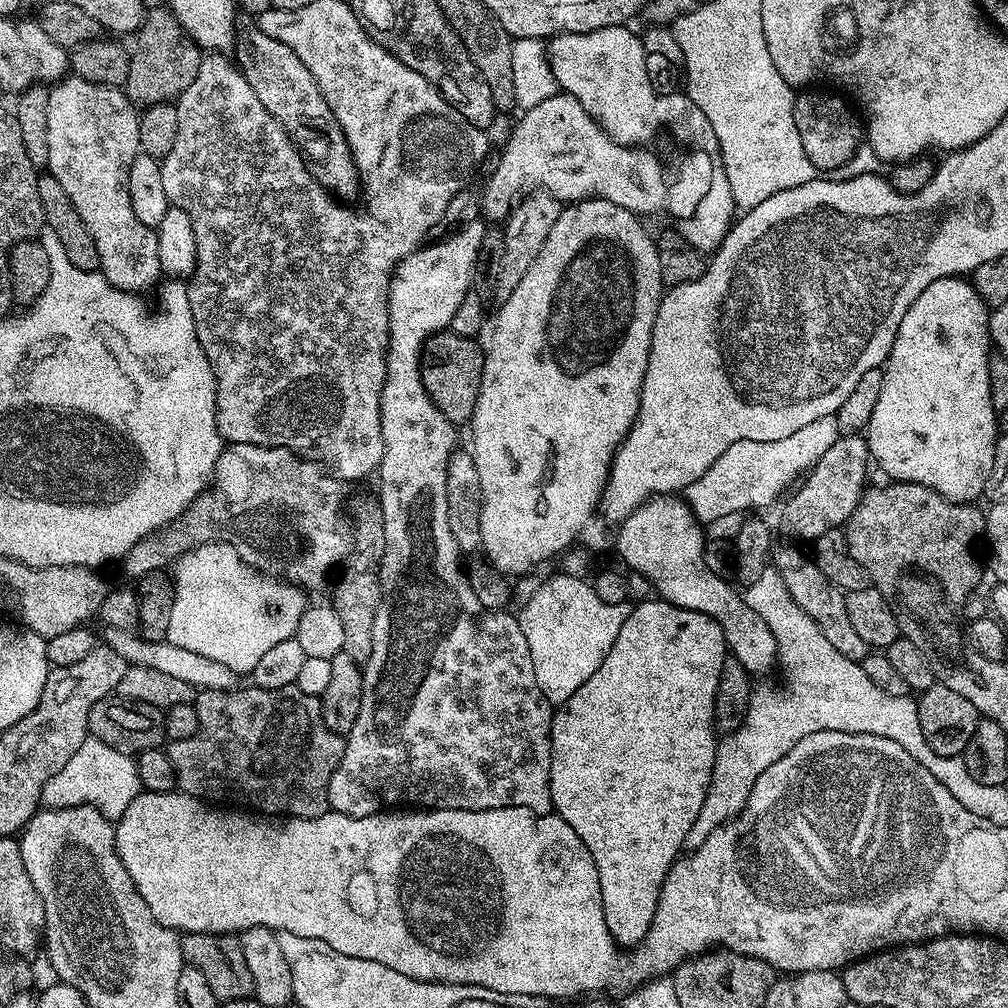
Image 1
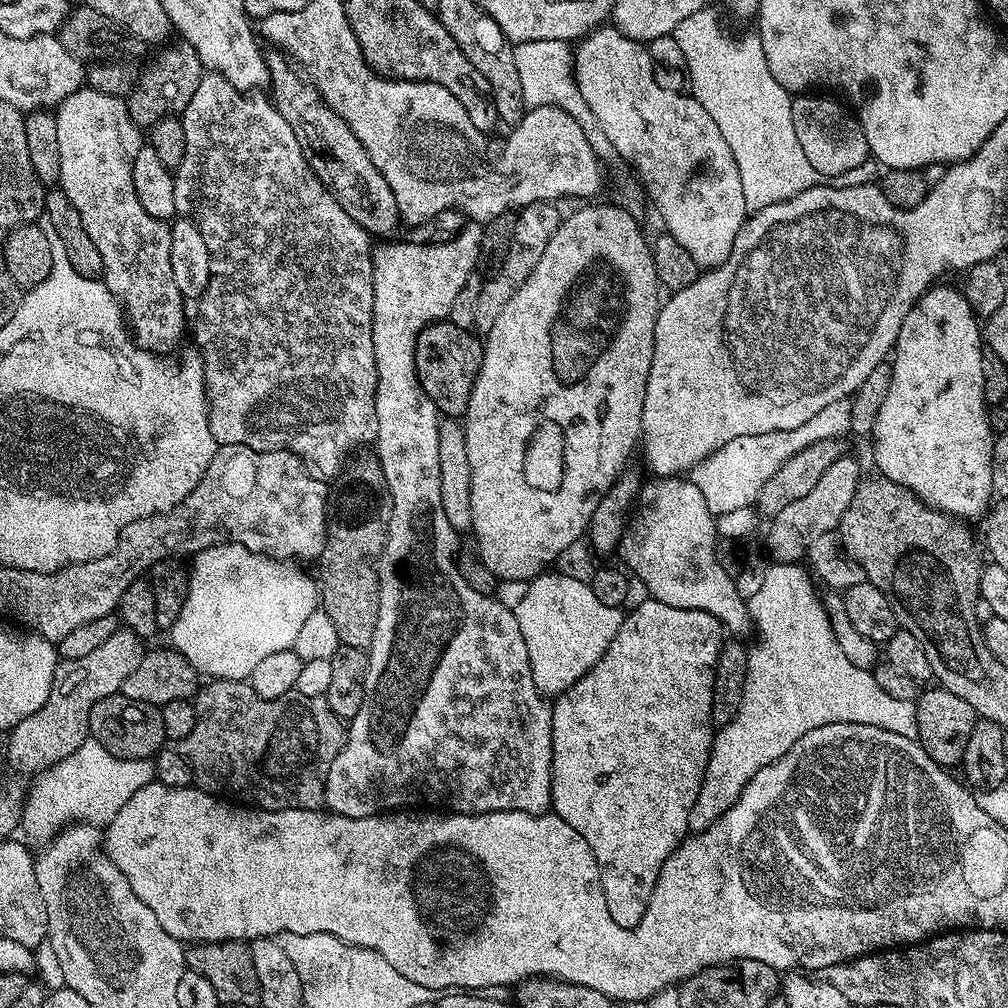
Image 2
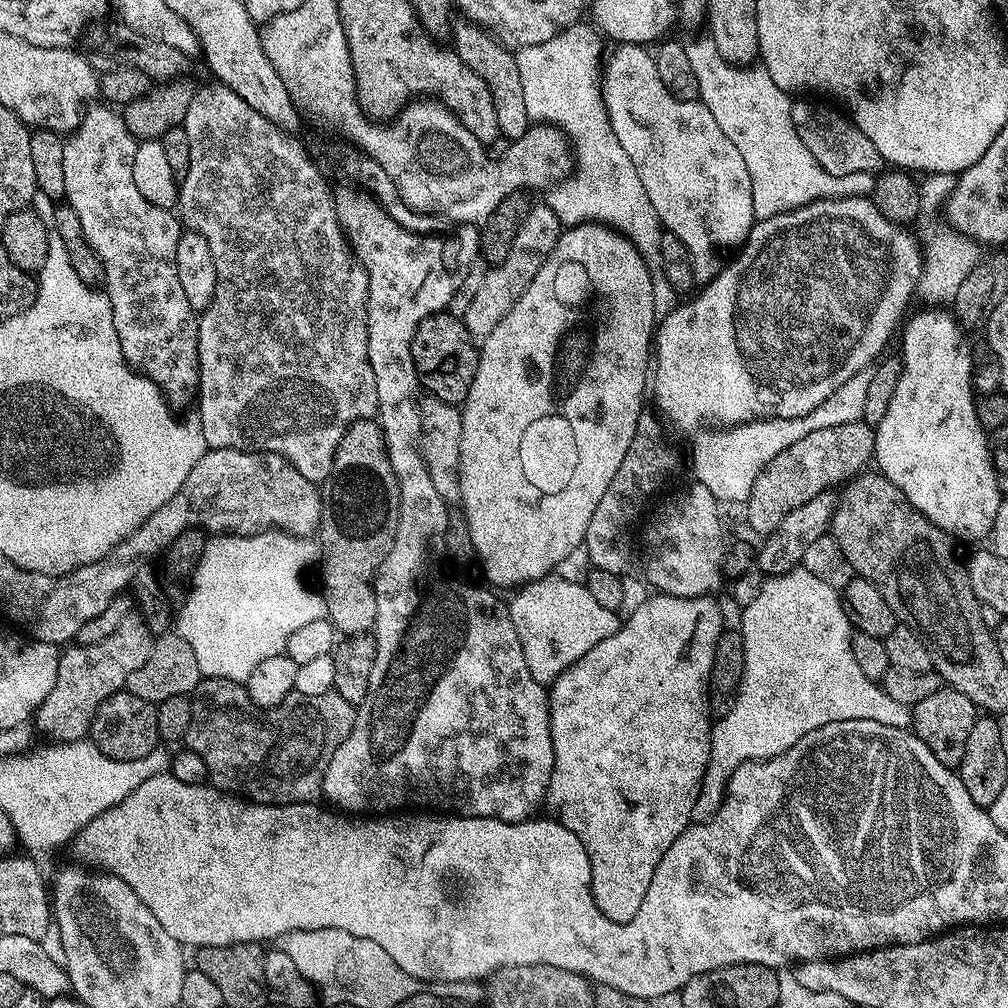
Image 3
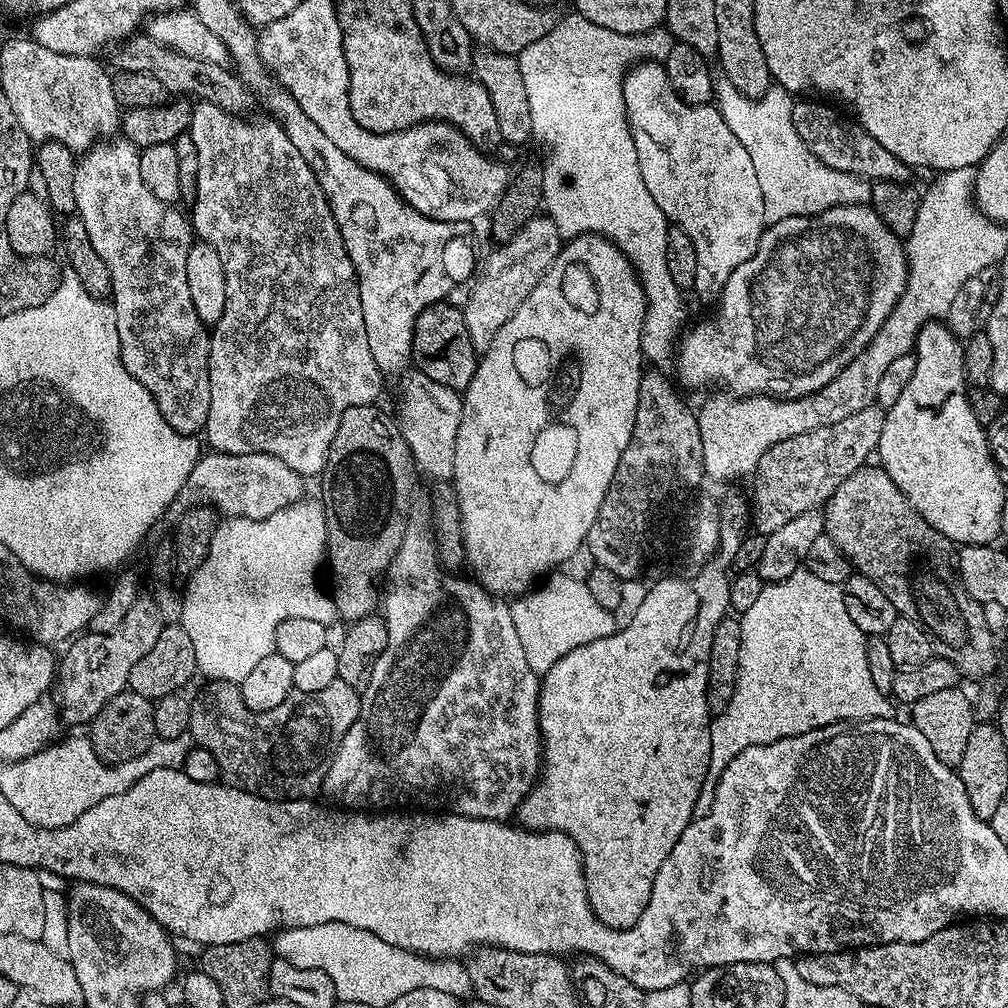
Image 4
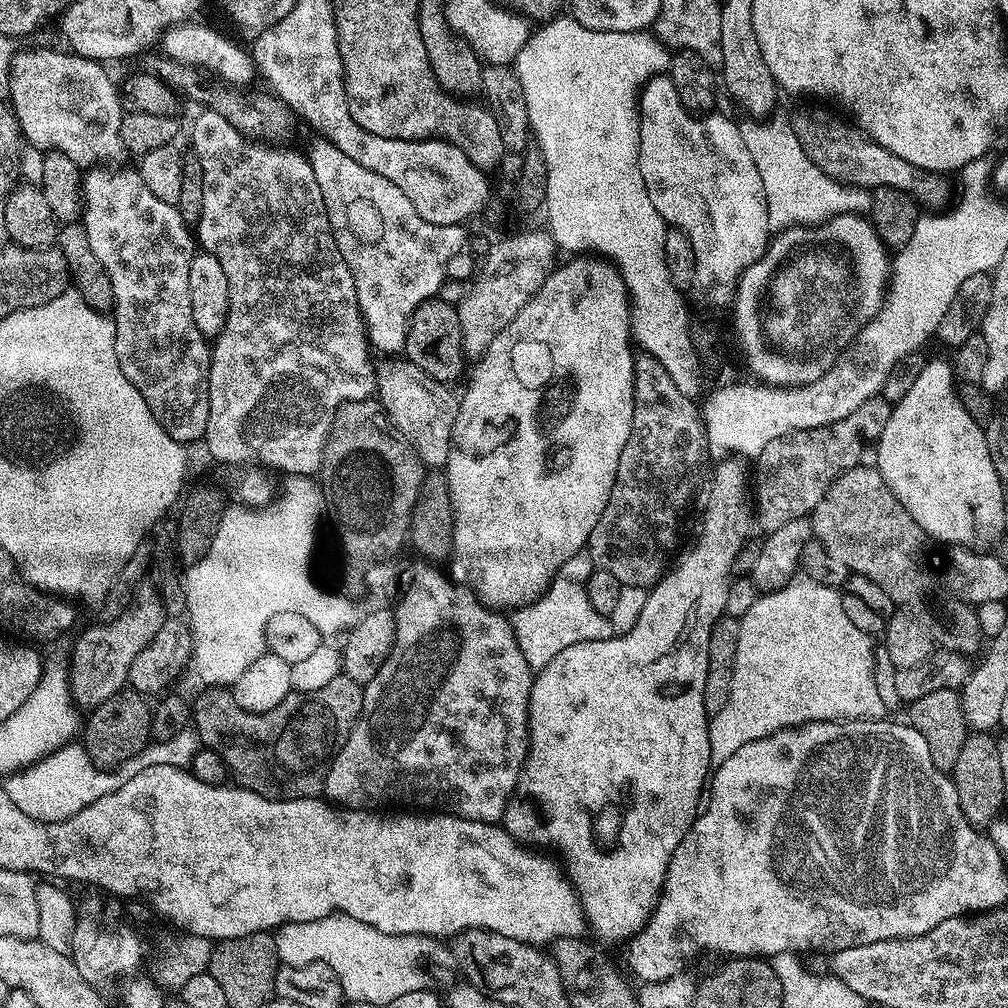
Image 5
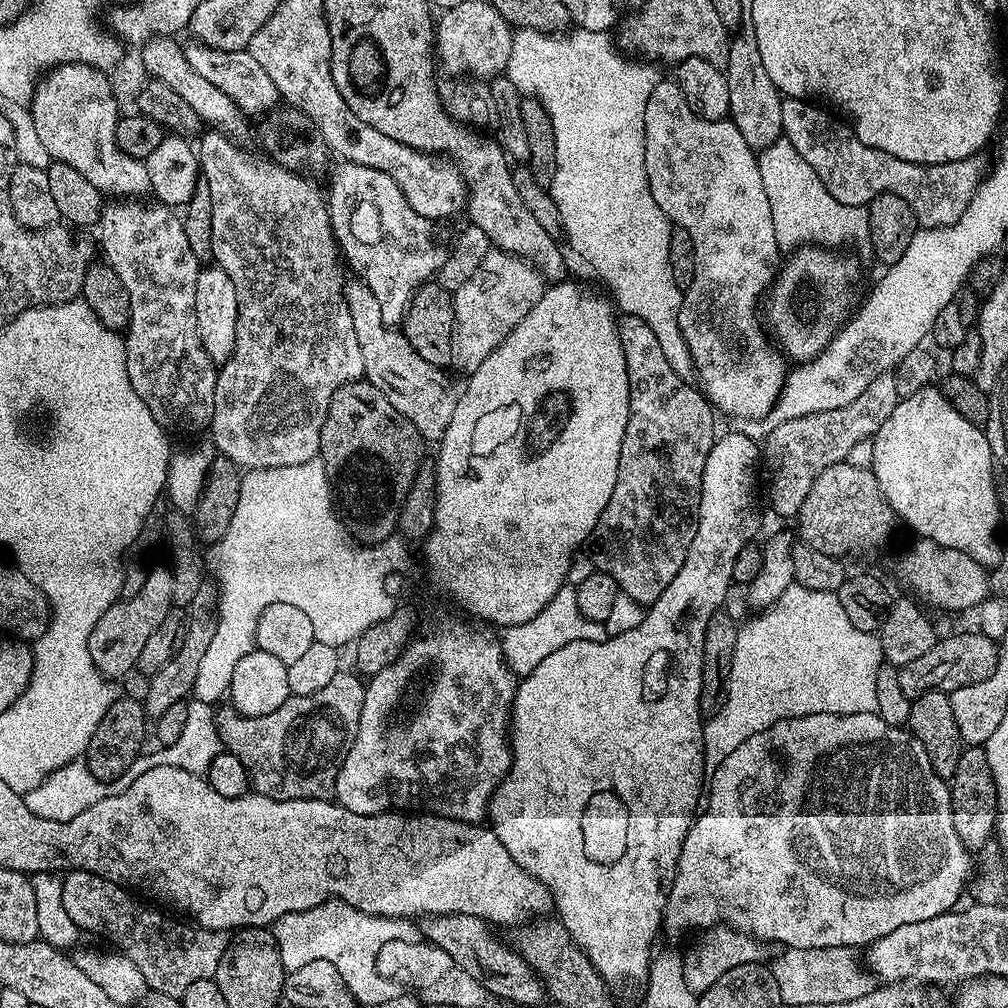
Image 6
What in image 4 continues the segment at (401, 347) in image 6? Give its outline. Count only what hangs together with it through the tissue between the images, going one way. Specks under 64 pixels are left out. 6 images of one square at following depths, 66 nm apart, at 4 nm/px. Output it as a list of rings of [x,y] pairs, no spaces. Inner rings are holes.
[[[415,370],[409,371],[404,378],[400,384],[398,420],[402,425],[404,441],[412,451],[415,467],[419,471],[421,468],[428,475],[429,481],[451,481],[454,474],[454,442],[458,438],[458,426],[462,422],[464,409],[461,393],[442,386],[442,382],[434,382],[434,378],[426,378],[426,374]]]

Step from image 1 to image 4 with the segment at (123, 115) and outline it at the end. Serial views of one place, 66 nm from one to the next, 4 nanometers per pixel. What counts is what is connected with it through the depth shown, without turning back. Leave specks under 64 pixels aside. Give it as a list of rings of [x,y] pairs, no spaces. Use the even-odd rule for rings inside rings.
[[[108,138],[103,142],[95,143],[77,159],[76,169],[74,170],[74,202],[81,222],[86,226],[86,234],[90,234],[90,242],[94,246],[94,250],[98,250],[102,262],[106,262],[106,270],[110,270],[110,278],[112,279],[110,303],[112,309],[116,311],[122,366],[126,366],[126,370],[134,378],[138,378],[138,382],[142,382],[142,386],[154,398],[162,418],[166,418],[166,422],[170,422],[170,426],[174,430],[178,430],[178,434],[196,436],[203,433],[204,423],[207,422],[210,414],[210,382],[206,378],[208,374],[208,337],[210,332],[202,322],[202,318],[198,318],[198,310],[194,310],[194,301],[190,299],[190,289],[186,283],[186,254],[190,252],[190,246],[194,242],[194,233],[189,217],[185,213],[183,216],[178,210],[179,207],[162,202],[162,198],[154,198],[154,194],[150,194],[146,182],[142,182],[140,152],[129,140],[123,138]]]

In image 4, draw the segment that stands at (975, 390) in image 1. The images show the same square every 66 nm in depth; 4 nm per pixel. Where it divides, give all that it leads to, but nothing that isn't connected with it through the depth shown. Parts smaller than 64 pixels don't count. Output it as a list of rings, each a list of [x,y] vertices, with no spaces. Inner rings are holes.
[[[928,323],[916,335],[914,355],[914,378],[910,378],[906,390],[902,390],[902,398],[887,409],[884,417],[879,463],[884,472],[890,474],[898,490],[906,494],[916,515],[930,522],[930,526],[951,540],[953,545],[992,544],[1000,536],[1002,510],[1006,507],[1006,485],[1000,481],[1000,473],[992,461],[985,425],[980,424],[978,418],[974,418],[974,410],[970,410],[964,378],[963,343],[943,323]]]

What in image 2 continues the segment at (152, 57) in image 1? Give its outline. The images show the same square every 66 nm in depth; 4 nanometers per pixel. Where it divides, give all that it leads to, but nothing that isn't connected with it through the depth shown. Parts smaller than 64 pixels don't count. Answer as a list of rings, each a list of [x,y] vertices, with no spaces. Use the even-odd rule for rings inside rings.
[[[183,42],[175,43],[164,46],[169,48],[159,49],[161,52],[153,58],[152,65],[137,75],[136,84],[126,97],[130,118],[142,130],[151,129],[162,118],[183,113],[190,98],[194,98],[194,90],[198,90],[198,82],[202,82],[206,74],[204,65],[191,46]]]

